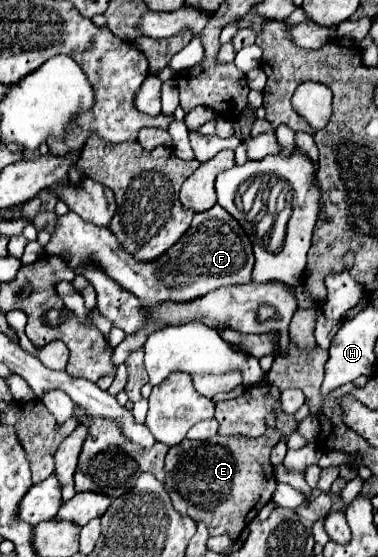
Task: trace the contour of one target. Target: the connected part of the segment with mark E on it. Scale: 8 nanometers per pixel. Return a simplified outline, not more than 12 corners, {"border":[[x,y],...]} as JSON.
{"border":[[281,434],[169,448],[173,508],[237,538],[275,492]]}

